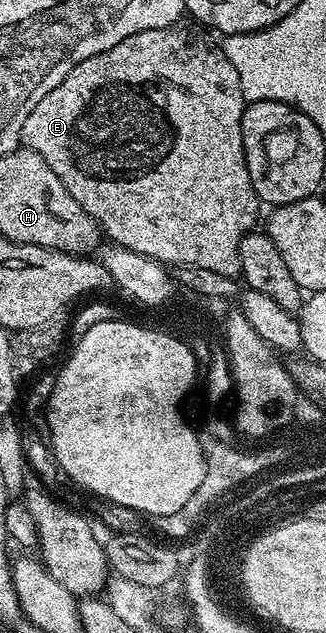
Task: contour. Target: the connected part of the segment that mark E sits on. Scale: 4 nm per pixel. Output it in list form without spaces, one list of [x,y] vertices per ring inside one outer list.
[[[179,22],[167,28],[156,30],[140,30],[124,42],[116,42],[108,50],[100,54],[92,54],[92,58],[84,58],[84,62],[76,65],[56,86],[56,90],[48,90],[40,102],[36,102],[36,110],[24,118],[24,126],[20,130],[21,147],[32,150],[52,166],[56,178],[64,182],[68,194],[82,204],[82,209],[92,217],[107,237],[111,236],[115,245],[151,256],[153,260],[167,266],[185,266],[187,268],[203,268],[216,270],[216,274],[237,277],[242,271],[240,258],[240,242],[252,231],[258,220],[260,201],[248,174],[248,162],[244,154],[244,138],[242,137],[242,115],[248,103],[244,90],[240,86],[240,74],[236,74],[236,66],[222,53],[221,47],[206,41],[205,31],[197,32],[194,28],[185,28]]]

